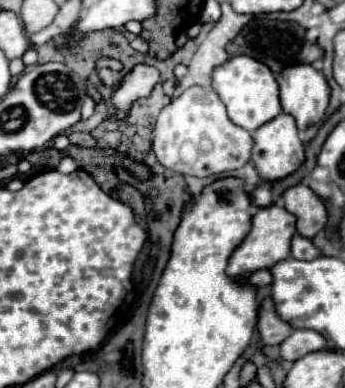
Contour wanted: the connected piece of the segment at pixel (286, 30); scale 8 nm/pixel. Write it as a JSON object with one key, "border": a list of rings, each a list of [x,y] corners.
{"border":[[[250,20],[250,24],[246,24],[240,34],[236,36],[236,40],[232,40],[232,44],[228,44],[228,54],[236,56],[236,54],[246,54],[252,56],[254,60],[260,60],[262,64],[268,64],[268,68],[272,68],[274,72],[290,66],[290,64],[298,64],[300,62],[300,52],[304,48],[304,28],[300,28],[296,22],[278,22],[278,20]]]}

